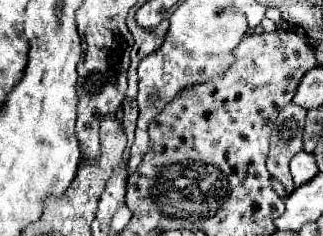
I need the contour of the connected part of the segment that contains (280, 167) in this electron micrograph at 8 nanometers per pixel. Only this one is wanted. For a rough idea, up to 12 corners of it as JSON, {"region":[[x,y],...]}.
{"region":[[290,102],[272,122],[268,172],[294,190],[288,162],[302,150],[306,110]]}

